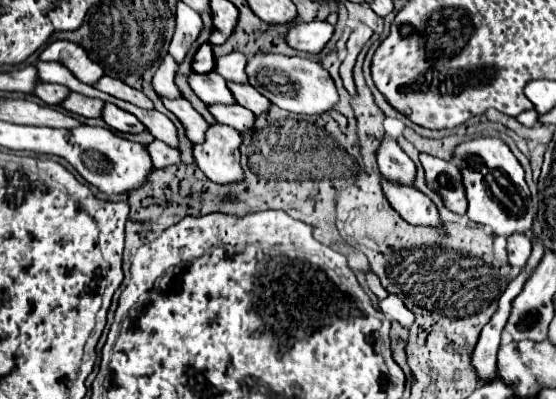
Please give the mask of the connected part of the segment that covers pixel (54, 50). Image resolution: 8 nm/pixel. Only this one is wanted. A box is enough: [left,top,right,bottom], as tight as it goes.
[40,41,104,85]

